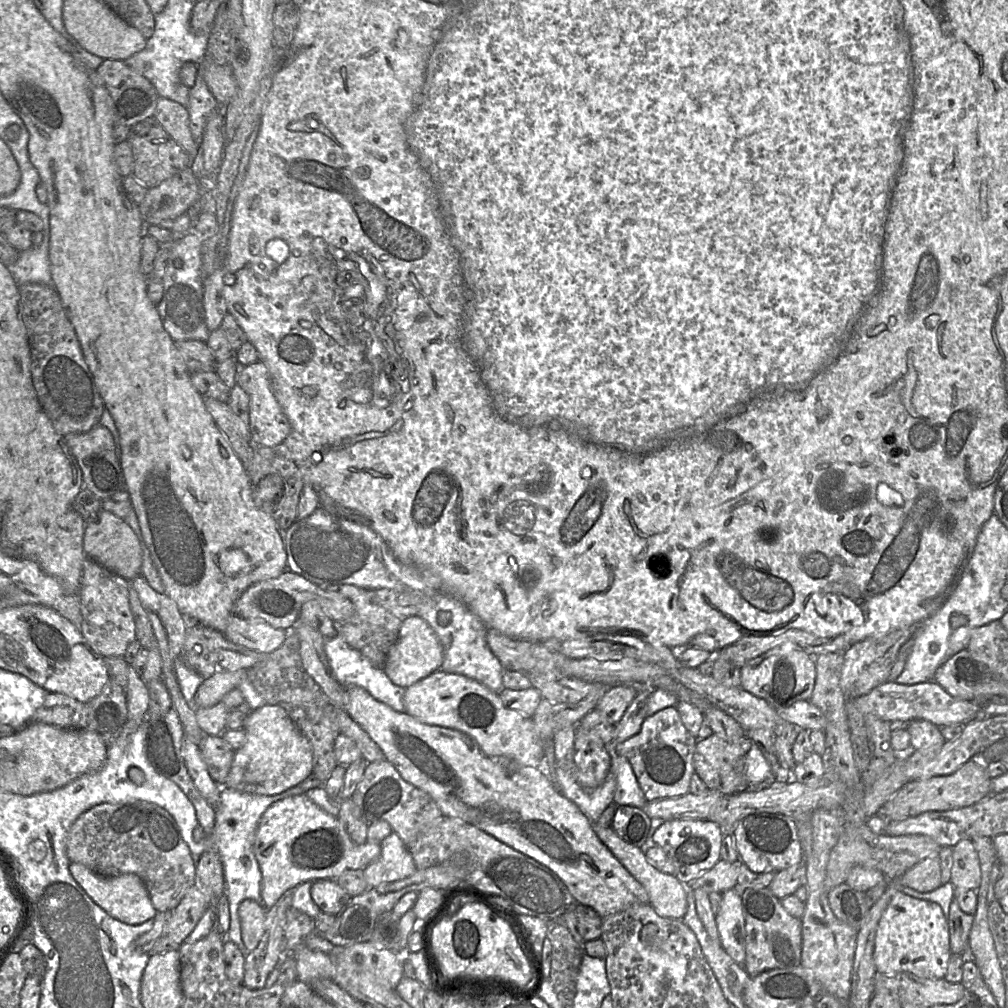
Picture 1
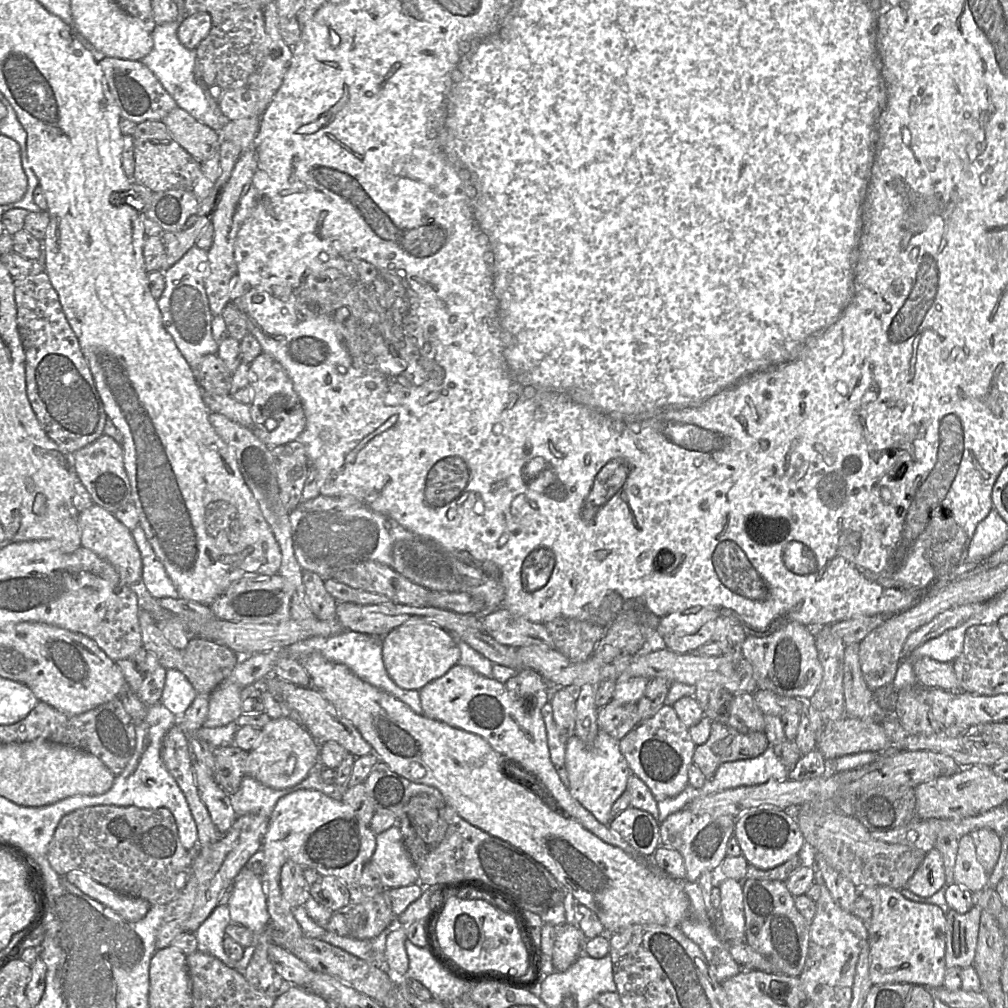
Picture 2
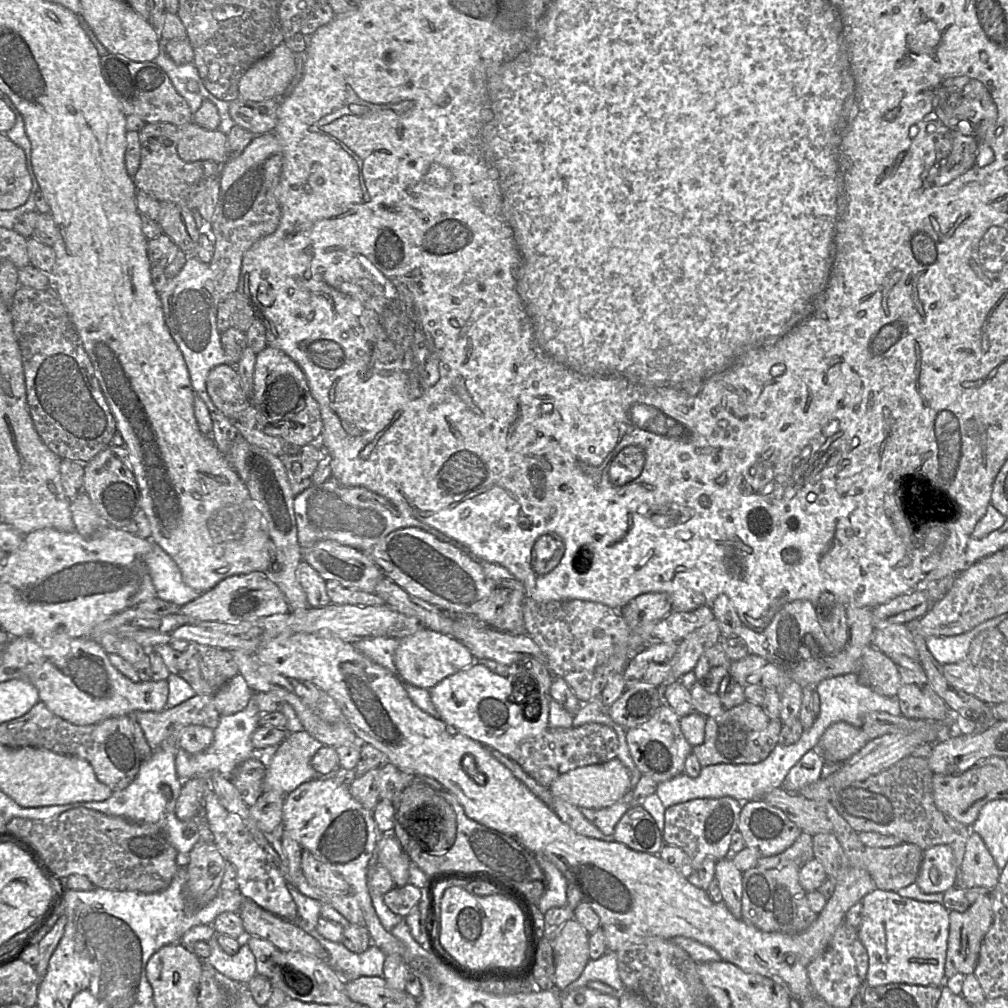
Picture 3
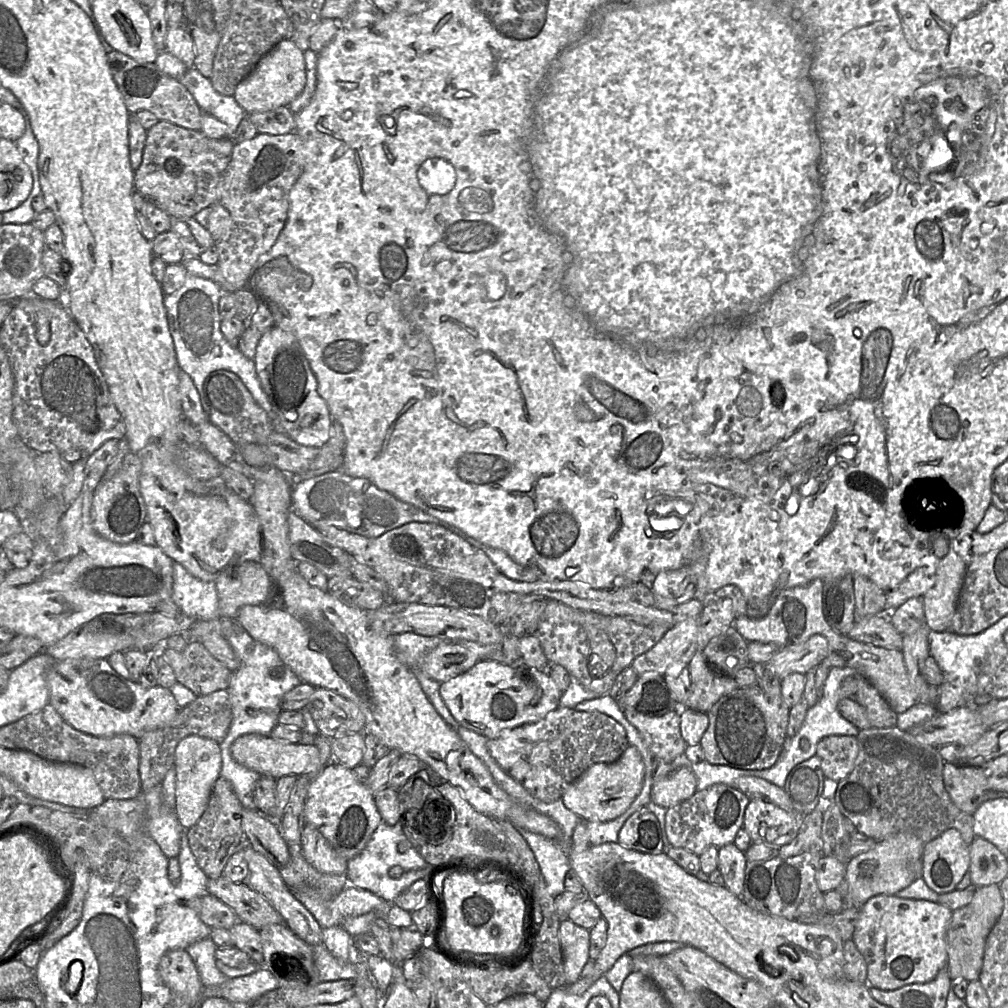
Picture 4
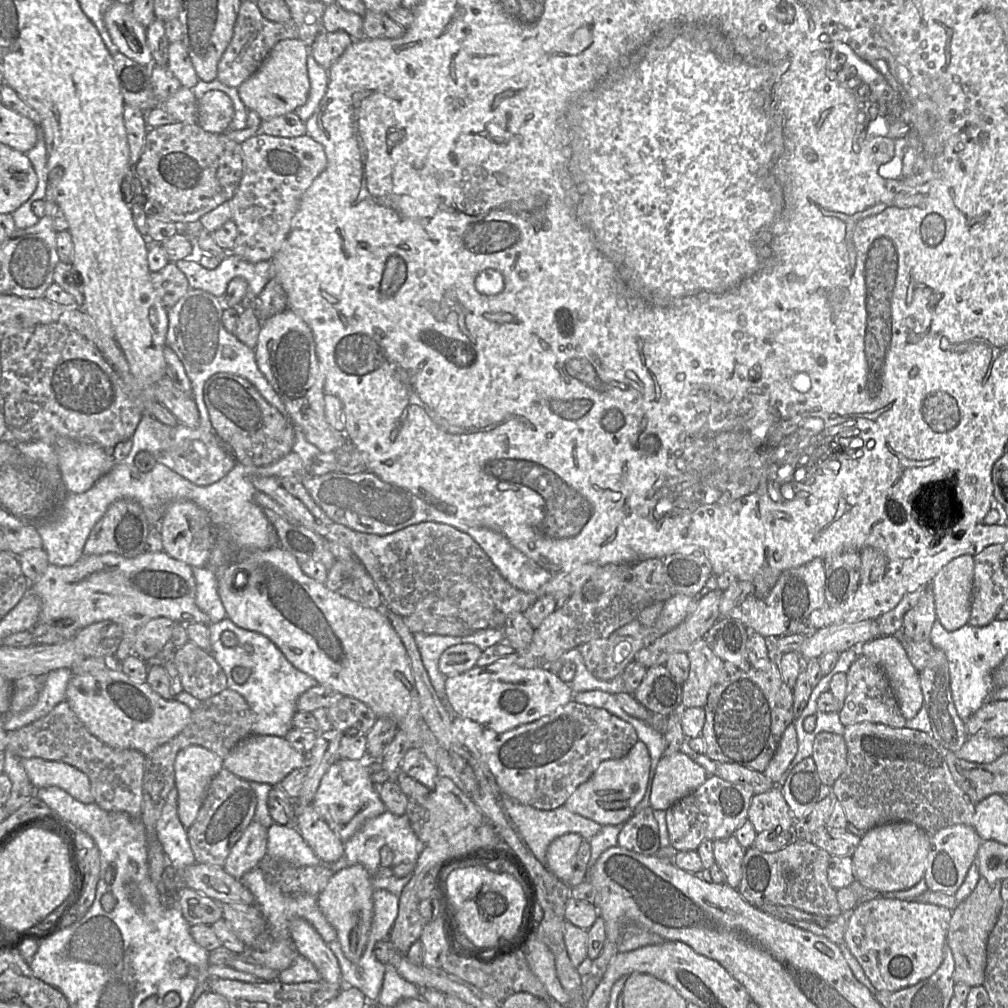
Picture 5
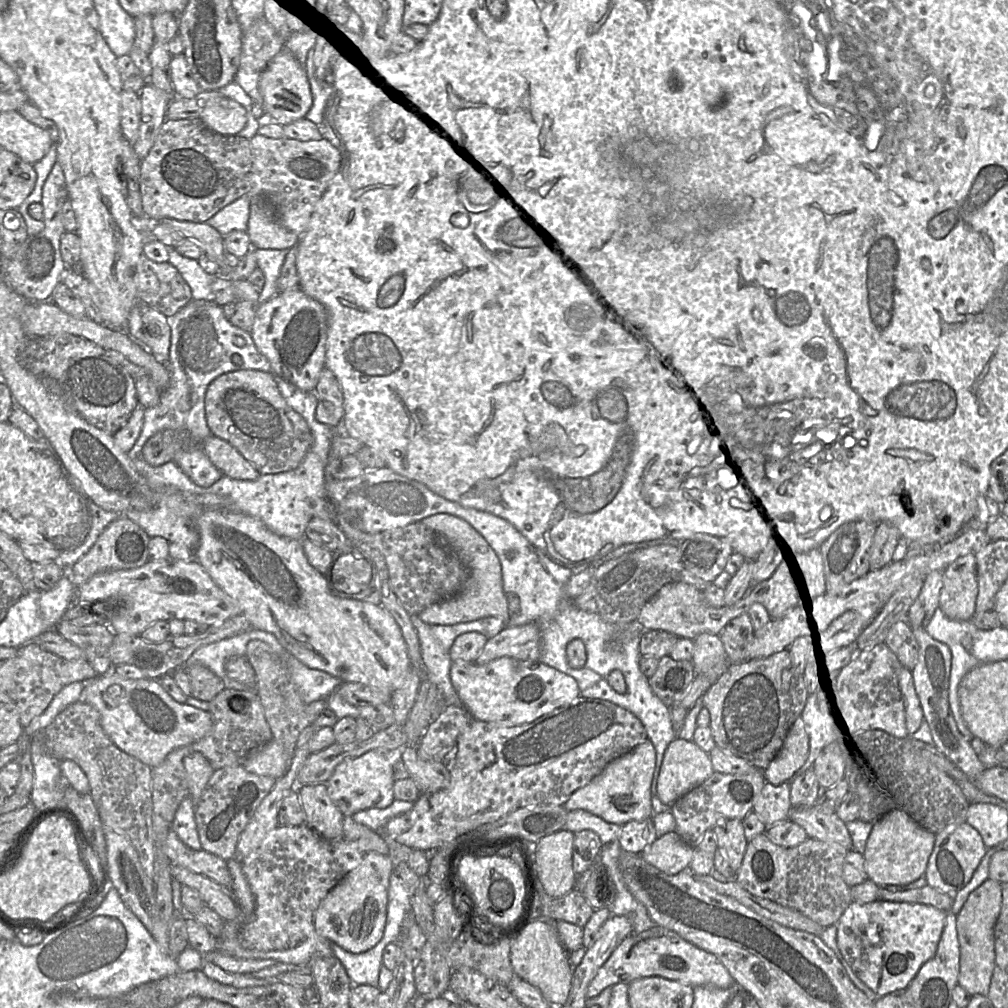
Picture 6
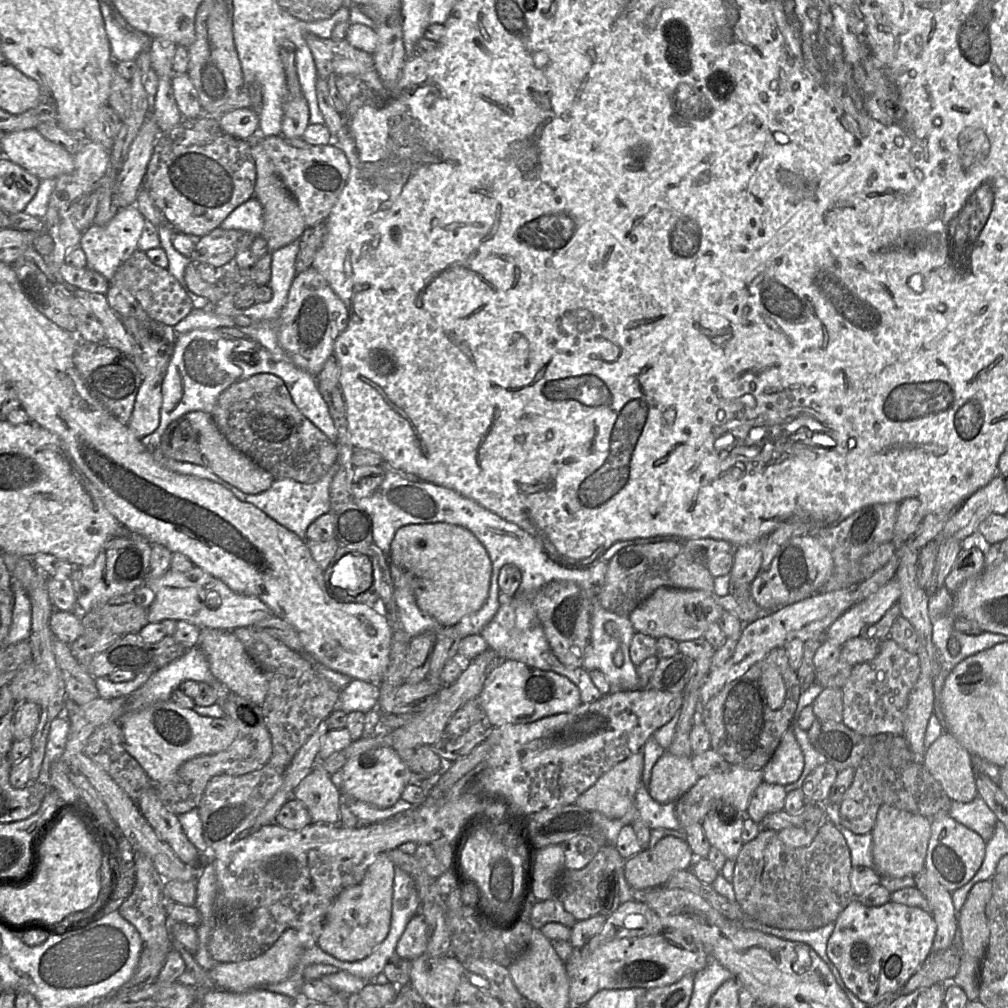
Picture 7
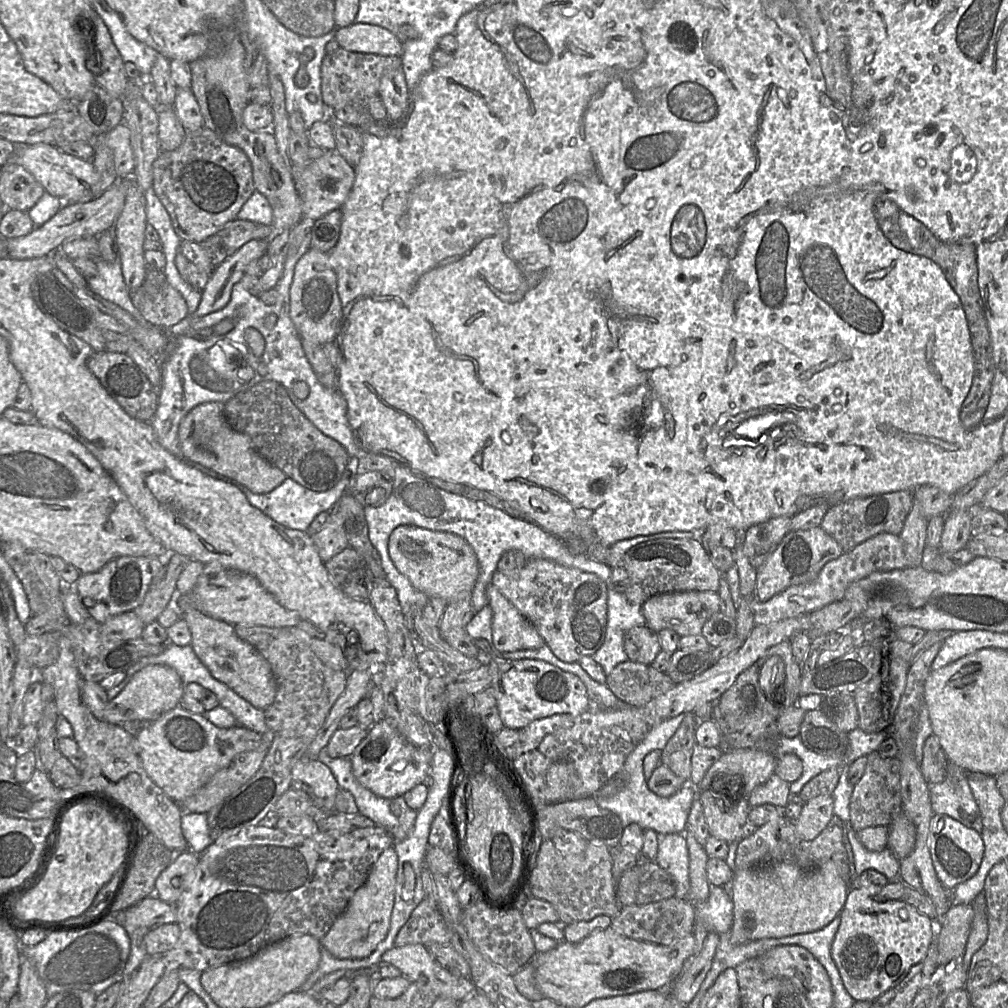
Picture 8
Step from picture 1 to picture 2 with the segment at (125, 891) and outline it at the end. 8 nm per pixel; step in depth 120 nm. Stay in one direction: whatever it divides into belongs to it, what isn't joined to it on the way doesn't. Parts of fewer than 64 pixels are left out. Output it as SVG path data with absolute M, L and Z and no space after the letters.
M70 871L66 877L81 892L111 908L127 921L137 922L141 920L151 907L149 902L115 892L80 871Z

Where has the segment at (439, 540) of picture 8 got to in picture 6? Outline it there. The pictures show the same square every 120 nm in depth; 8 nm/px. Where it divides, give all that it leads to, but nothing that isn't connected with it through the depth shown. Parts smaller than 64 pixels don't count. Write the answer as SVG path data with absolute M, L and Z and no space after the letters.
M446 513L429 516L422 519L421 523L444 538L463 562L467 577L458 593L426 607L418 614L419 618L430 625L453 625L485 617L497 617L506 623L509 612L502 585L501 565L483 536L465 520Z

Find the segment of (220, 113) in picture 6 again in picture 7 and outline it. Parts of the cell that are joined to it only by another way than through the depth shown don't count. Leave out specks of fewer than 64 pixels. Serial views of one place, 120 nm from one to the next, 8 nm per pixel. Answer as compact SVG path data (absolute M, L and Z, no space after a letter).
M238 108L218 118L221 129L236 138L249 140L259 131L258 113L252 108Z

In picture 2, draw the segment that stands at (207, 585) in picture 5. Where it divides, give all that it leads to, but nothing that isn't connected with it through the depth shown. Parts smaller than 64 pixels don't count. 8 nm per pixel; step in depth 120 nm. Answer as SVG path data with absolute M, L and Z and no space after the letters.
M136 526L131 534L141 555L141 581L149 594L157 600L162 598L178 599L179 594L175 586L167 575L163 564L156 557L141 526Z

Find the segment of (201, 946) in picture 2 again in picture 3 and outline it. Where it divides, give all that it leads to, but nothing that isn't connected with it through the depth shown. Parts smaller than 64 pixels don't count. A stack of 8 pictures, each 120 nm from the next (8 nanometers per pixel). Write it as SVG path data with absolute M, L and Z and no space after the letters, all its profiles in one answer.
M216 935L206 942L210 947L210 955L204 959L205 966L246 985L256 974L255 957L249 946L242 942L236 954L228 955L218 944Z

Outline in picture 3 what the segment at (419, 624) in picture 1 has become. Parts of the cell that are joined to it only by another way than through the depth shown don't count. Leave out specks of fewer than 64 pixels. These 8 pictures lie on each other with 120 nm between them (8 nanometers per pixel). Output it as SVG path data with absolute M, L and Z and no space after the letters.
M428 628L401 638L394 654L394 662L401 681L428 690L435 687L444 678L472 665L475 661L469 649L459 641Z

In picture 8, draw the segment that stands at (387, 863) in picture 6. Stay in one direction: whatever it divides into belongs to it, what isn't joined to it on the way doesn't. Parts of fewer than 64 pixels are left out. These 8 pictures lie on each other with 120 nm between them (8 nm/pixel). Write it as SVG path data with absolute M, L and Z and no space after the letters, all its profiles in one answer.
M393 847L385 849L371 867L366 881L349 899L326 935L320 939L323 949L338 959L361 959L369 956L389 930L395 899L398 857Z

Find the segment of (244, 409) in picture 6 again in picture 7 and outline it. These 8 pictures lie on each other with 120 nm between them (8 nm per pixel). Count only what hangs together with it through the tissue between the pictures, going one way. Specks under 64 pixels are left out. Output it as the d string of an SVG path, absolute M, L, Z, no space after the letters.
M270 373L255 374L224 390L211 416L223 436L237 450L268 471L275 479L292 479L301 483L318 481L337 461L336 445L295 406L284 382Z

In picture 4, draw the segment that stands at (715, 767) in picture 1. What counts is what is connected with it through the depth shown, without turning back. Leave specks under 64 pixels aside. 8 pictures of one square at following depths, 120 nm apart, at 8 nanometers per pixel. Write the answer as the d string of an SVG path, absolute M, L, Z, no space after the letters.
M758 685L738 688L723 696L707 712L708 728L699 743L705 760L710 764L743 770L772 767L778 760L787 738L790 709L781 695L770 696Z

